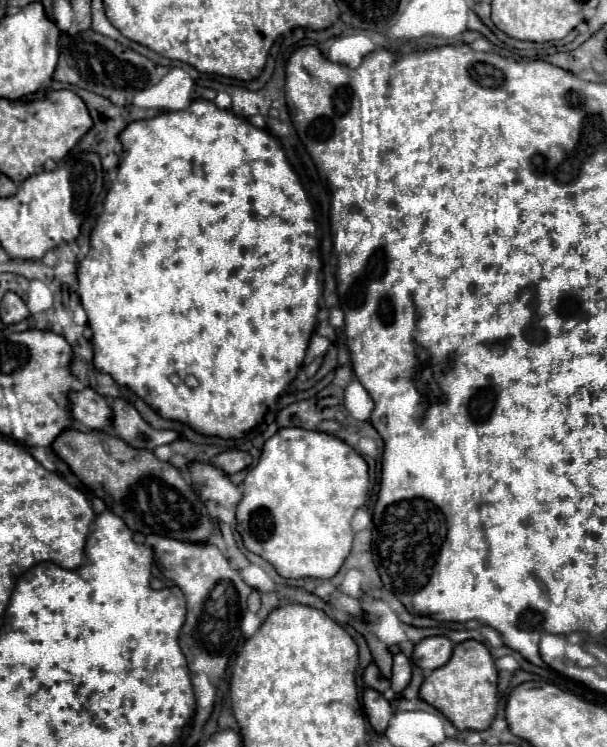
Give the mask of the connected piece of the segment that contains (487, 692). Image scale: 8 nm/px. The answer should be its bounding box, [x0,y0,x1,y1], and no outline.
[420,639,498,731]

